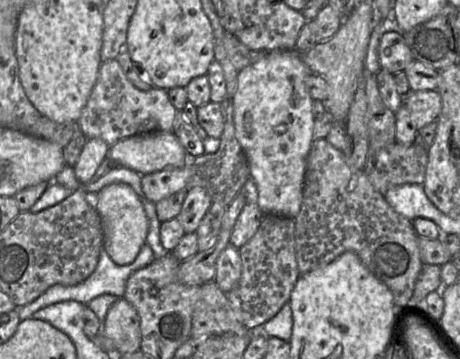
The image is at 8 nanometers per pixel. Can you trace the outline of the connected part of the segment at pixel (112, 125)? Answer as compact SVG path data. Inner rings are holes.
M112 59L102 62L97 81L77 122L88 139L101 139L111 147L136 135L172 131L176 113L167 90L157 87L148 91L137 89L127 79L118 61Z

